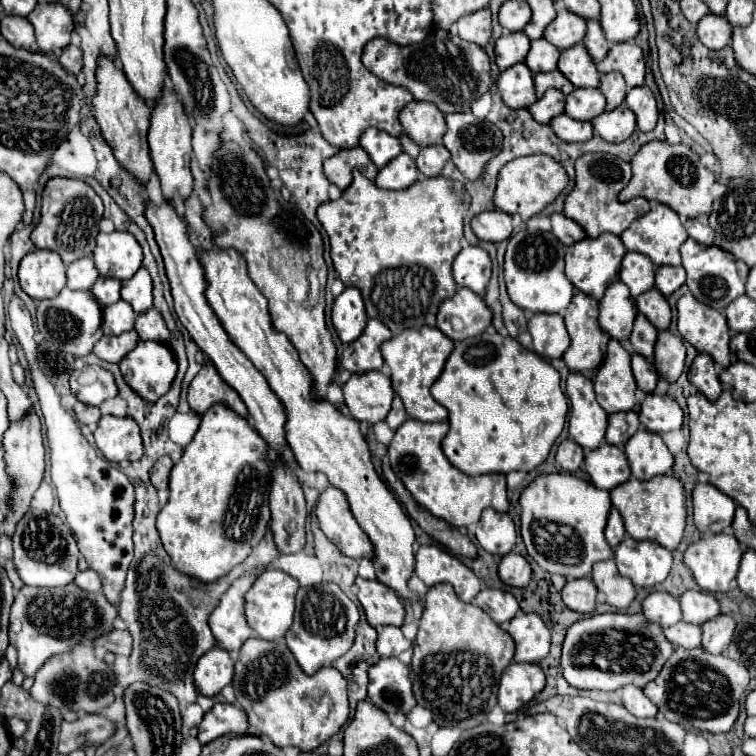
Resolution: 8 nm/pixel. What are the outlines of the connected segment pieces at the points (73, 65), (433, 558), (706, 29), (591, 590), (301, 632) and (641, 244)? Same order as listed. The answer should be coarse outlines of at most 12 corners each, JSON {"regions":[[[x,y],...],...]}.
{"regions":[[[67,46],[59,56],[59,64],[69,74],[81,72],[79,46]],[[441,546],[417,550],[415,574],[427,588],[447,582],[473,602],[479,578]],[[707,14],[697,24],[701,44],[721,50],[731,40],[725,16]],[[591,578],[565,582],[561,600],[581,614],[595,610],[597,588]],[[333,582],[299,588],[287,646],[307,674],[353,644],[357,606]],[[657,204],[621,240],[655,266],[679,266],[687,232]]]}

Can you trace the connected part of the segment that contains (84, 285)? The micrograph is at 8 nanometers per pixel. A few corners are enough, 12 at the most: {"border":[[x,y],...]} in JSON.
{"border":[[93,258],[67,266],[67,286],[89,290],[99,272]]}

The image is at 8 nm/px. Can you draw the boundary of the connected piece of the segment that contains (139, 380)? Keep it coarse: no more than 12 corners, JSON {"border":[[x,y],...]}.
{"border":[[139,342],[119,364],[147,402],[159,400],[177,374],[163,342]]}

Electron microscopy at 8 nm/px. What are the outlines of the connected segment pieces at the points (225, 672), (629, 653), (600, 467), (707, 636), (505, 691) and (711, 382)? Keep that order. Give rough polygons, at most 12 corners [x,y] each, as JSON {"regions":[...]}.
{"regions":[[[213,646],[195,666],[195,686],[215,696],[233,680],[233,656]],[[643,614],[575,622],[561,672],[579,690],[643,688],[675,646]],[[603,444],[585,456],[591,482],[613,490],[631,476],[625,454]],[[719,614],[705,624],[701,646],[725,654],[735,620]],[[539,664],[503,672],[499,706],[517,712],[545,688]],[[709,354],[689,368],[689,382],[717,402],[721,382]]]}

